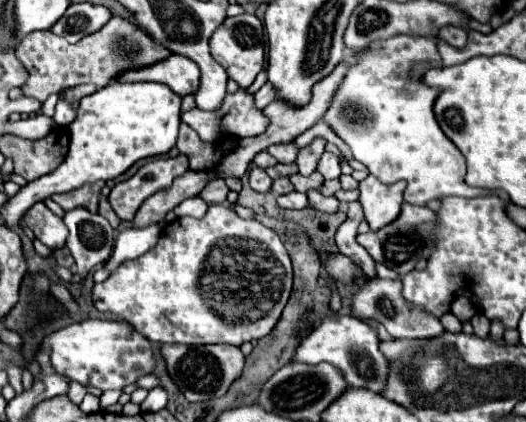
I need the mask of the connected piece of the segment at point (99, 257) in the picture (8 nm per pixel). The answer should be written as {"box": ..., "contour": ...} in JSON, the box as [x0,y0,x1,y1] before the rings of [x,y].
{"box":[63,210,115,280],"contour":[[[71,210],[63,220],[69,230],[67,248],[75,258],[81,280],[85,280],[95,266],[101,266],[109,260],[115,230],[103,216],[91,214],[89,210]]]}

